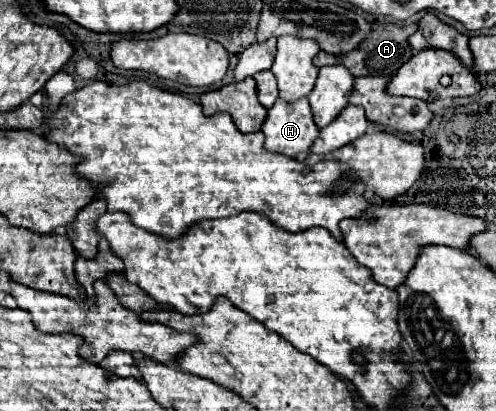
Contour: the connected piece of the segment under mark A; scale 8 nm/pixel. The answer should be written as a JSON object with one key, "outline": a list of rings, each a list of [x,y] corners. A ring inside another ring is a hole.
{"outline":[[[379,25],[375,27],[355,51],[341,55],[341,63],[355,75],[383,75],[391,77],[407,59],[411,59],[413,51],[407,43],[409,35],[417,31],[417,25]]]}

